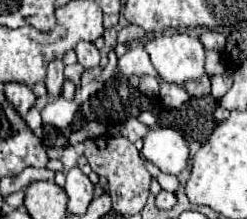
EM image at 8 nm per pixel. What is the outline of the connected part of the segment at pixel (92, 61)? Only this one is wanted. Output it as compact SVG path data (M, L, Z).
M89 41L77 43L75 53L77 53L79 63L81 63L85 69L91 69L91 67L97 67L97 65L99 65L99 51L97 51L97 47L95 47L93 43L89 43Z

